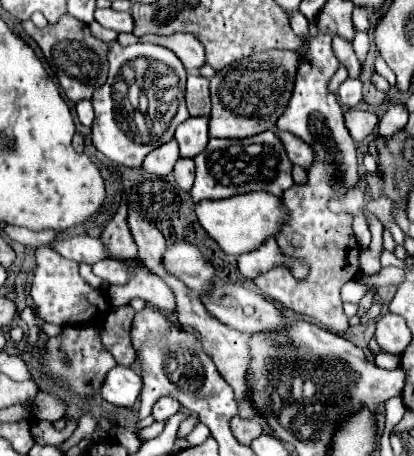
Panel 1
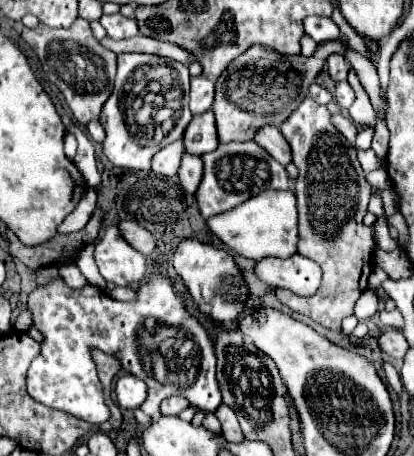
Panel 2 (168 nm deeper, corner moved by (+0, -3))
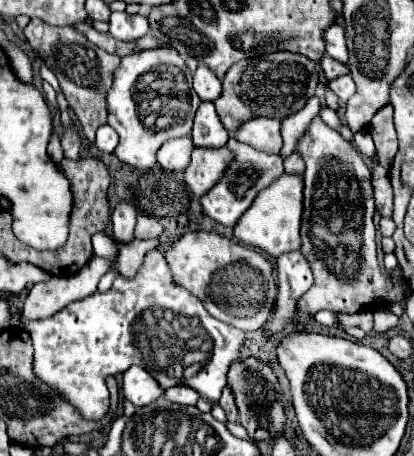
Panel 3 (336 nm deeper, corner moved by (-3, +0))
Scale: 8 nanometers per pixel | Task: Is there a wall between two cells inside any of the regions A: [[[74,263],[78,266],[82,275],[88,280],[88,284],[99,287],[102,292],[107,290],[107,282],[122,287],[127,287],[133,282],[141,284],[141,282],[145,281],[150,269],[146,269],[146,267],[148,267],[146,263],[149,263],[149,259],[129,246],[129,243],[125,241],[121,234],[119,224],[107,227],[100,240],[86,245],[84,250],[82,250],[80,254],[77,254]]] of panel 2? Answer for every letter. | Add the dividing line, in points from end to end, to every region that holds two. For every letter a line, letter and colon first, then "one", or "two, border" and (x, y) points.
A: two, border (95, 242), (94, 262), (99, 274), (106, 282)

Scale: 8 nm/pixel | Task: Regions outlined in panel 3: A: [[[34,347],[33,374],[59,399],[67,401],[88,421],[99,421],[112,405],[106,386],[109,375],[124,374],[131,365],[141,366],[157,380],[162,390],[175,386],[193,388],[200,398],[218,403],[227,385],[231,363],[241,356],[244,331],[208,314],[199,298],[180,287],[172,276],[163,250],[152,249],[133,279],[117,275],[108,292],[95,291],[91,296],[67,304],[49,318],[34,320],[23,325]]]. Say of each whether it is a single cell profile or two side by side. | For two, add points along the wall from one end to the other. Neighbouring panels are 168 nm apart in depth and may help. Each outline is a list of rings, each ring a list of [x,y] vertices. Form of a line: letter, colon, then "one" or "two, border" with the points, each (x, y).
A: one

